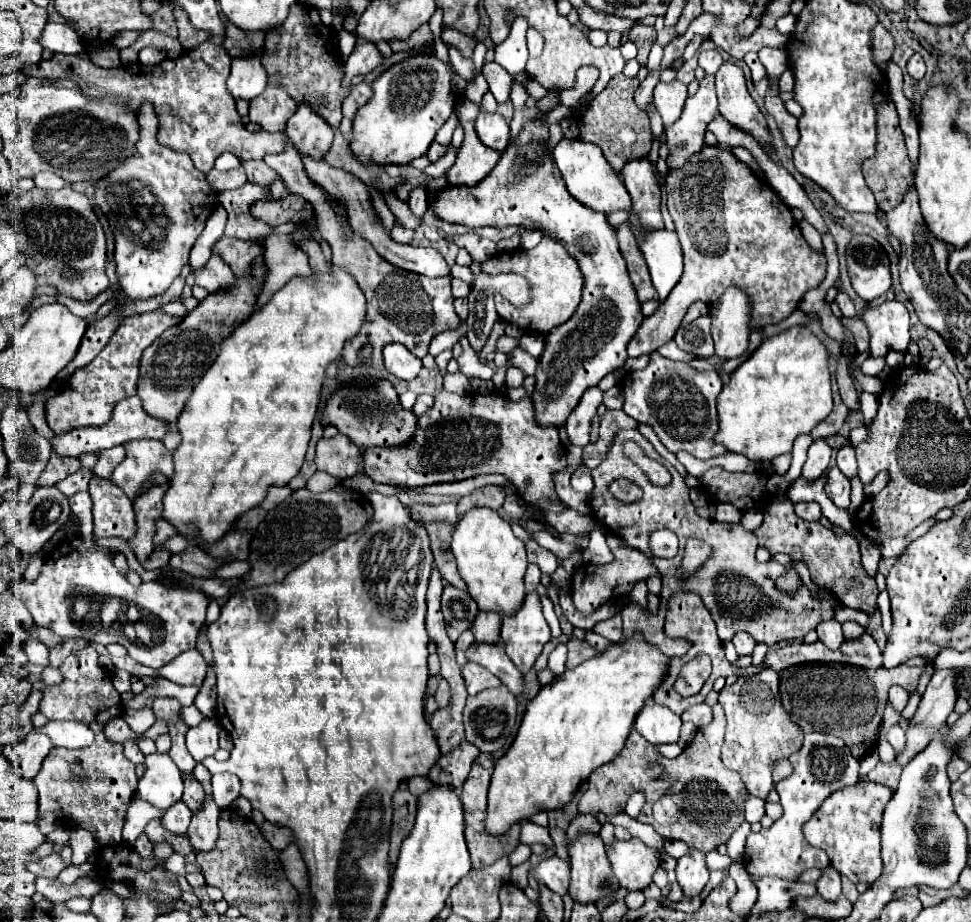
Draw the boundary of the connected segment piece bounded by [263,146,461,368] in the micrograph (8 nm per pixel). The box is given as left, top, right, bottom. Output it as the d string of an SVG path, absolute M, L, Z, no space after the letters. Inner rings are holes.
M289 146L281 154L269 154L263 160L281 176L281 180L287 184L291 194L301 196L313 204L315 214L317 214L319 234L329 242L333 250L333 264L349 272L353 280L357 280L361 292L365 294L367 314L365 314L363 326L357 332L357 336L345 342L345 348L343 348L343 360L347 364L357 366L359 362L367 362L367 364L373 364L375 368L383 368L381 348L389 342L399 342L407 346L417 358L423 358L427 354L427 348L433 336L445 330L457 330L461 326L461 318L457 316L453 308L455 298L451 294L449 276L447 278L427 278L427 276L419 276L413 272L405 272L389 264L387 260L381 260L381 256L373 250L373 246L367 240L363 240L357 232L353 232L351 238L345 238L343 222L347 218L347 210L335 198L323 194L317 186L313 186L313 182L305 174L305 168L301 164L301 154L297 152L297 148ZM365 346L371 346L369 358L361 358L361 350Z

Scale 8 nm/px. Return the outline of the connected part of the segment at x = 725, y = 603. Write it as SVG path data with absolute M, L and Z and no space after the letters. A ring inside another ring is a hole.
M621 430L615 438L615 444L609 450L607 460L603 460L601 466L591 470L591 476L595 480L591 510L593 510L595 520L603 522L603 526L607 526L613 534L627 540L631 548L639 548L641 552L651 556L653 564L657 566L657 570L665 578L663 578L659 614L649 614L649 612L637 614L637 606L633 606L633 604L623 606L623 610L621 610L621 618L623 618L623 636L621 636L621 640L629 640L629 636L633 636L633 632L641 632L641 636L645 636L645 640L649 640L649 644L657 644L657 648L669 658L685 655L691 644L687 640L671 639L664 633L667 600L677 592L693 592L693 594L701 596L705 608L709 612L713 612L711 616L717 624L717 634L719 634L721 640L731 640L737 632L745 630L757 642L763 642L771 648L771 646L783 644L785 640L803 638L807 632L815 630L821 620L833 618L833 608L835 608L837 602L823 588L821 588L823 600L813 598L811 592L807 590L807 586L801 586L793 596L787 596L787 594L781 594L779 590L775 590L775 580L785 572L785 568L779 562L775 562L773 558L765 564L759 564L755 560L757 536L753 532L747 532L741 524L723 524L723 522L717 522L717 520L699 518L695 514L695 506L689 500L689 486L685 484L681 474L671 464L667 468L669 474L671 474L671 484L665 486L665 488L655 488L653 484L649 484L649 480L643 480L643 492L645 492L643 500L639 500L631 506L625 506L619 500L615 500L613 496L609 496L607 484L613 478L617 478L617 468L627 468L625 474L629 474L629 468L637 468L637 464L633 464L631 460L625 460L625 454L623 454L623 442L625 440L633 440L637 444L641 444L641 448L645 448L645 452L649 452L649 456L657 454L655 448L649 444L649 440L645 436L641 436L641 432ZM661 528L669 528L677 534L679 548L683 548L689 538L705 540L713 546L713 556L695 574L695 582L687 582L687 586L683 586L683 588L679 586L679 582L673 576L683 554L679 552L671 560L663 560L663 558L657 558L657 556L651 554L649 536L651 536L651 532L661 530Z

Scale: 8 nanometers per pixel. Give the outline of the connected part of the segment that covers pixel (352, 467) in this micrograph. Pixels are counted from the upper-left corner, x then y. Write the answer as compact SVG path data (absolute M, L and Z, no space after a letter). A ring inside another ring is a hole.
M337 434L335 438L321 438L317 442L315 464L317 470L323 470L341 480L363 472L363 462L357 446L343 434Z

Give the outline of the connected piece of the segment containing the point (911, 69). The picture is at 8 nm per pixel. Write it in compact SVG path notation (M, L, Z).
M913 54L911 60L907 62L907 72L913 80L921 80L925 76L925 62L919 54Z

